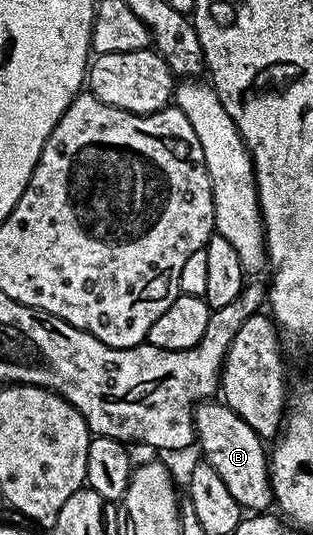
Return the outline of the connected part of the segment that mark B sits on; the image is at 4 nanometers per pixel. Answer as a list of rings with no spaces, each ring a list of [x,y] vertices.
[[[222,402],[200,403],[194,409],[193,419],[197,448],[203,451],[202,459],[213,466],[217,474],[221,474],[221,482],[225,482],[229,494],[233,494],[240,509],[251,514],[266,513],[270,509],[267,507],[272,507],[273,497],[269,452],[266,447],[263,449],[264,437],[258,436],[249,422],[245,422]]]

